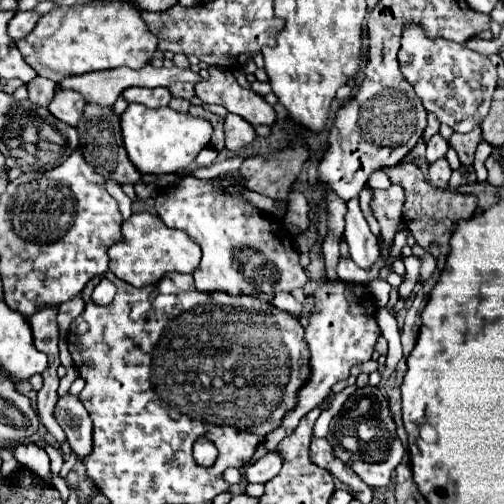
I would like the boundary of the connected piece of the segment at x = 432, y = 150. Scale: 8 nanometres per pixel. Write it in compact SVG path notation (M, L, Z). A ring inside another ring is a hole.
M439 133L433 135L433 137L427 141L427 161L433 163L433 161L445 157L447 149L449 149L449 143L447 143Z

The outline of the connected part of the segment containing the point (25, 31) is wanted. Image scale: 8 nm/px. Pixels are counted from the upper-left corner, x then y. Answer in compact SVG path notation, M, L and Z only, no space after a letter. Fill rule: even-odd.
M17 11L15 17L9 21L9 37L13 41L27 37L33 31L33 27L37 25L39 17L41 15L37 15L35 11Z

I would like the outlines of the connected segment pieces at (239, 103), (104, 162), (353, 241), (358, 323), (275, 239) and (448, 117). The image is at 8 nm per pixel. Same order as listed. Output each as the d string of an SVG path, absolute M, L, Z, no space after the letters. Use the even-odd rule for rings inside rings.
M209 67L209 79L195 85L197 97L201 97L203 103L215 103L223 105L227 111L241 115L251 125L273 125L277 115L275 109L255 91L243 89L231 69L221 67Z
M85 105L83 117L79 119L77 125L79 131L79 149L85 157L85 161L105 179L115 179L119 183L137 183L141 181L141 173L131 165L127 151L123 149L123 139L121 139L121 125L119 125L119 115L113 111L113 107L101 107L101 105Z
M353 197L351 201L347 201L343 237L349 245L351 259L363 269L369 269L377 261L377 257L381 255L377 239L371 233L367 221L363 217L363 211L359 207L359 197Z
M325 279L315 291L315 309L309 313L309 325L305 327L305 341L311 351L311 377L299 391L299 403L295 409L287 411L283 417L283 425L267 435L265 447L275 451L283 437L291 435L303 415L319 405L337 381L349 377L351 367L361 365L371 359L373 347L381 337L381 329L377 325L377 305L367 285L347 283L343 279L331 281Z
M239 171L223 173L215 179L195 179L183 177L175 187L165 187L155 199L157 215L167 227L185 231L203 251L199 267L193 271L195 287L199 291L227 291L229 295L251 295L261 301L273 301L277 291L293 291L295 287L305 287L307 275L299 265L299 253L291 243L291 235L275 219L265 217L257 207L253 207L241 193L227 193L229 187L239 187L243 181Z
M411 25L405 29L401 39L399 63L405 79L413 85L425 109L435 113L437 119L449 125L453 131L469 133L487 117L491 95L497 87L497 71L489 57L445 39L431 41L417 25Z

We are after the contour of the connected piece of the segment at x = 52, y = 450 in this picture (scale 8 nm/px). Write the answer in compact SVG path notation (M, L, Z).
M47 445L44 448L44 450L49 455L49 458L50 458L51 472L58 474L64 463L63 454L57 448L49 446L49 445Z

